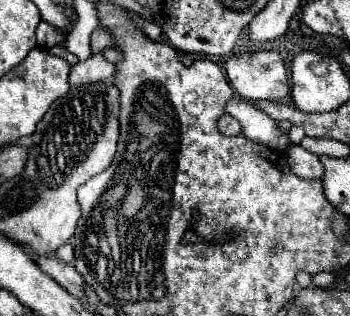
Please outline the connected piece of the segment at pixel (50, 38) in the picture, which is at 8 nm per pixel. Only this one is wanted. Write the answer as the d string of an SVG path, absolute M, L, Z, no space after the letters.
M41 20L41 24L37 26L37 42L39 42L41 48L49 50L49 48L53 48L57 44L63 44L65 42L65 34L57 26Z

